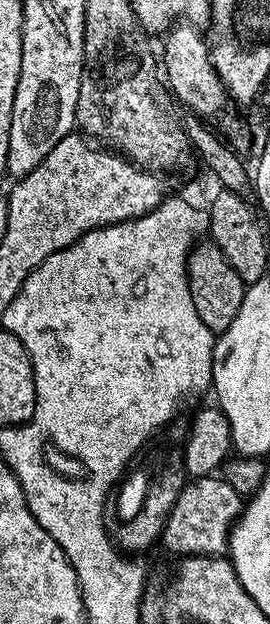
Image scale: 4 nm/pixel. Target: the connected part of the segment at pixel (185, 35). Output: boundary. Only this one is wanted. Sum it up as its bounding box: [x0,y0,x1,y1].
[163,21,227,121]

